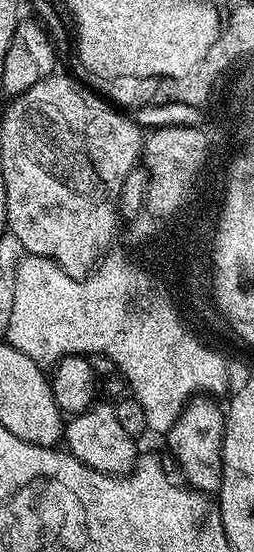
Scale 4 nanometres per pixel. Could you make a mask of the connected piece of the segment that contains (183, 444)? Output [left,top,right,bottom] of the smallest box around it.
[164,395,226,495]

